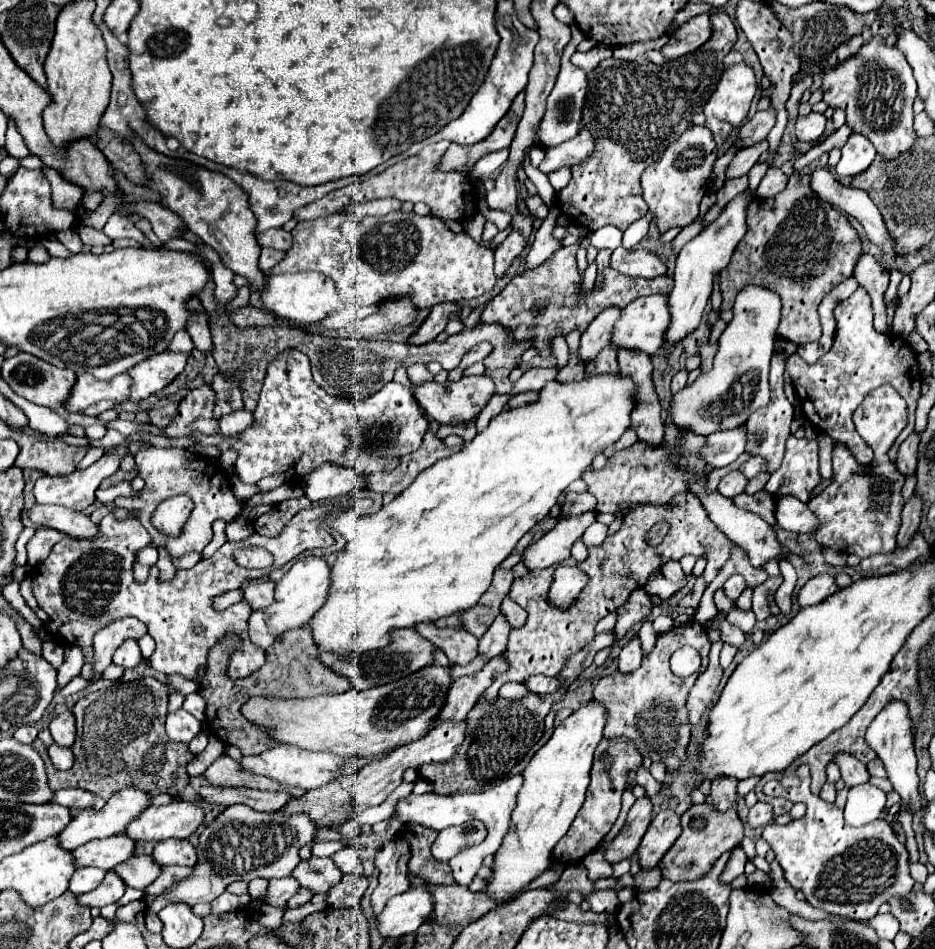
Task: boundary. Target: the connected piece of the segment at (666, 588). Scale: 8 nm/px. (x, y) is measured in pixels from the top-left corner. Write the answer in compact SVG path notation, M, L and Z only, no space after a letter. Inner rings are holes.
M662 577L662 579L658 579L658 581L646 583L646 591L660 595L660 599L668 599L668 597L674 595L678 589L682 589L682 587L686 585L686 581L688 581L688 577L684 577L680 583L672 583L672 581L668 581L668 579Z

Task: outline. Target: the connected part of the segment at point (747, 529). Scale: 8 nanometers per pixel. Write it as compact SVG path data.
M700 479L698 485L694 489L690 489L696 497L700 497L704 509L710 513L710 519L718 525L718 529L722 529L722 533L726 533L726 537L730 537L734 543L738 543L742 549L748 551L748 558L754 567L762 567L766 561L770 559L780 559L780 543L776 541L776 535L772 531L772 527L758 519L754 513L742 511L738 509L732 499L722 497L720 493L706 493L706 479Z

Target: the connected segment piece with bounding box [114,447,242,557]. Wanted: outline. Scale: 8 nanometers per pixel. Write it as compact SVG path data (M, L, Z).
M150 447L150 449L144 449L140 453L136 453L134 461L140 469L140 477L146 481L146 487L142 489L140 497L118 497L114 501L114 505L126 507L126 509L138 509L140 511L138 519L142 521L142 525L146 529L148 529L148 517L154 515L156 507L164 499L170 499L170 497L176 497L176 495L188 495L194 501L194 509L192 509L188 521L184 523L184 531L180 535L166 537L158 529L148 531L152 535L154 545L164 545L170 551L172 557L182 557L184 553L190 553L190 551L200 551L202 553L202 549L212 541L212 521L214 519L232 521L242 511L242 505L234 497L234 493L230 489L230 481L224 473L222 465L216 459L210 459L210 457L204 455L196 461L188 461L184 449Z

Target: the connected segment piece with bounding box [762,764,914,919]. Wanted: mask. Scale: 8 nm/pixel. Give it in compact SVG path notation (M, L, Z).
M808 765L799 766L796 777L800 779L798 787L784 787L780 779L772 779L764 785L764 793L788 797L792 803L802 801L808 807L802 819L790 821L788 825L768 823L762 831L762 839L776 853L786 881L794 889L802 889L812 907L850 919L870 919L878 913L882 903L888 903L892 897L904 899L912 893L914 879L908 869L908 851L898 841L890 823L876 819L862 827L850 827L844 823L842 809L810 793Z

